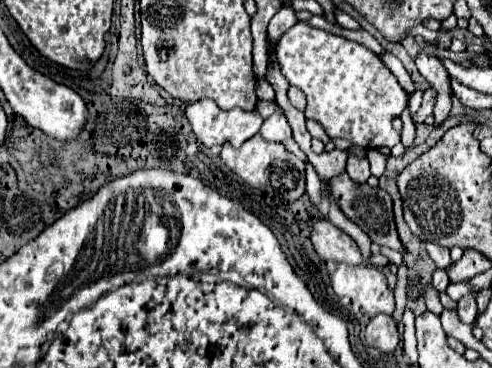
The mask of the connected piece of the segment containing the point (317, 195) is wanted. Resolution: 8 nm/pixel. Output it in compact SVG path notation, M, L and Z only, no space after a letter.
M308 163L306 166L306 193L310 197L311 203L314 207L317 207L322 200L322 182L319 179L319 175L313 168L313 166Z

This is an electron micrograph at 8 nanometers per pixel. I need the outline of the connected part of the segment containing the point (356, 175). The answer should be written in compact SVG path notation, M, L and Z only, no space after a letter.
M350 156L348 158L348 166L346 166L346 172L352 176L352 180L356 182L366 182L370 178L370 164L366 158L360 158L360 156Z

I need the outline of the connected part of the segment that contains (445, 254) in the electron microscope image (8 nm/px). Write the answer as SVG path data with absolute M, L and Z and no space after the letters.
M424 242L424 248L428 252L428 256L436 262L438 268L448 268L452 264L450 260L450 250L444 248L444 246L438 246L438 244L432 244L432 242Z

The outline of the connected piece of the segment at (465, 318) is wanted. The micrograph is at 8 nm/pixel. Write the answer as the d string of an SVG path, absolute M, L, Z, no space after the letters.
M466 294L458 300L458 318L464 324L472 324L476 320L476 294Z

